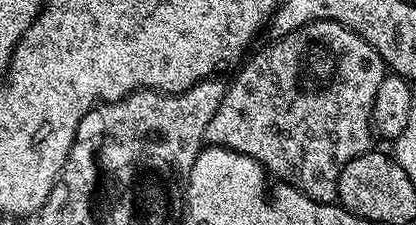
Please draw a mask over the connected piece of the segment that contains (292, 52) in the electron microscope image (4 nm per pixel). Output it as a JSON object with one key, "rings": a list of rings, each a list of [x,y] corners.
{"rings":[[[314,21],[302,29],[291,31],[289,35],[279,36],[275,41],[277,43],[270,44],[265,51],[258,52],[256,56],[253,54],[239,68],[241,71],[237,73],[236,80],[232,84],[230,82],[227,84],[224,96],[222,97],[222,105],[218,105],[218,113],[214,113],[214,117],[204,134],[204,139],[209,144],[218,147],[229,147],[232,151],[237,151],[254,161],[258,161],[264,166],[264,170],[269,176],[275,177],[277,175],[280,178],[277,180],[281,184],[298,189],[303,195],[315,201],[315,203],[336,203],[338,177],[342,173],[342,169],[354,157],[365,155],[373,146],[372,131],[374,135],[374,127],[372,124],[372,106],[374,105],[374,97],[378,97],[378,87],[382,85],[386,74],[385,61],[370,44],[362,41],[362,37],[358,33],[354,33],[350,29],[338,25],[334,21]]]}

